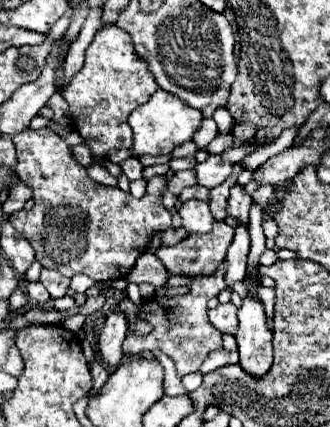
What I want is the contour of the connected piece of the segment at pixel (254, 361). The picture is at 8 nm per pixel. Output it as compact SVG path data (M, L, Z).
M260 273L244 277L248 297L242 299L242 307L238 309L236 333L240 367L254 377L262 377L264 373L268 373L272 365L272 331L266 325L264 305L258 299L260 279Z

